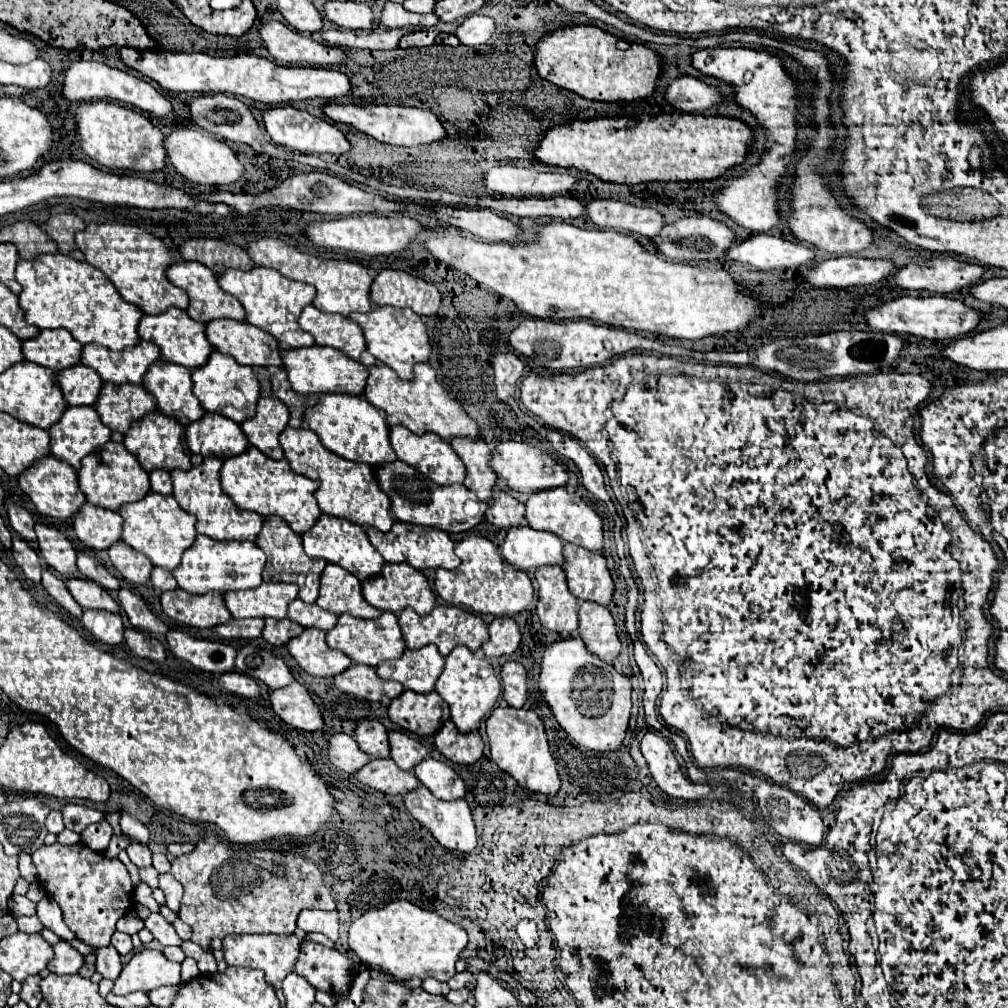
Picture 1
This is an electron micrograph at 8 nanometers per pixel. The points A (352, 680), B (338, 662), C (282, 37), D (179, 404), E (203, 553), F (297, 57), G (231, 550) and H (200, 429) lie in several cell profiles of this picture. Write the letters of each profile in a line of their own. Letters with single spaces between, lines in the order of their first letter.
A
B
C F
D
E G
H

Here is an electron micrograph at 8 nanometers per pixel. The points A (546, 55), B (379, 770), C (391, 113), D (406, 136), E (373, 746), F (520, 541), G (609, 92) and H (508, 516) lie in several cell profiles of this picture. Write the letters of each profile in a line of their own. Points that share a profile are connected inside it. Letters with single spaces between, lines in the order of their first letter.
A G
B
C D
E
F
H

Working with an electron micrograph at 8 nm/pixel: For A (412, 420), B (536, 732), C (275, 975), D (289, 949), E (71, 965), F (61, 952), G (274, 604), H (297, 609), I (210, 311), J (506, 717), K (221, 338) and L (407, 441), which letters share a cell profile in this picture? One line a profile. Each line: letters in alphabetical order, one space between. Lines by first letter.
A
B J
C D
E F
G
H
I
K
L

